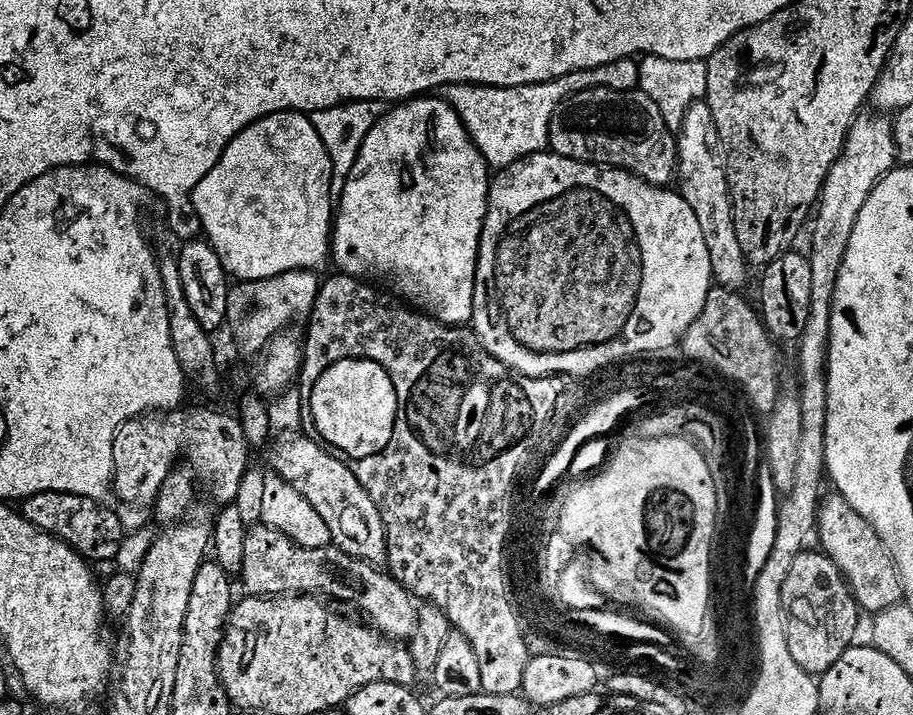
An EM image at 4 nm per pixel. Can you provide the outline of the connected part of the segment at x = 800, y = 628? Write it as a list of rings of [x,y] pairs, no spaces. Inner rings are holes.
[[[805,550],[798,554],[798,558],[794,558],[794,566],[790,566],[790,574],[784,587],[784,606],[788,610],[786,631],[790,654],[794,656],[795,662],[798,662],[802,670],[815,678],[820,678],[833,668],[838,658],[842,658],[842,654],[846,654],[848,648],[857,643],[856,631],[860,628],[862,609],[852,596],[840,567],[830,557],[825,556],[823,551],[815,551]]]

